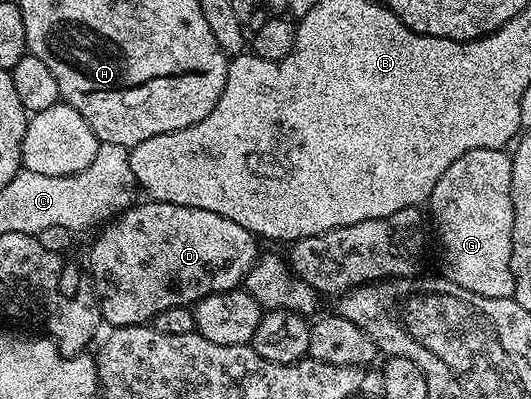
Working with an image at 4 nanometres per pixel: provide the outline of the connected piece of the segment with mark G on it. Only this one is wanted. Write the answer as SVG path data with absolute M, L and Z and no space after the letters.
M476 148L460 156L435 185L428 209L438 233L443 276L487 298L512 297L515 285L511 266L514 223L511 156L505 150L492 148Z

